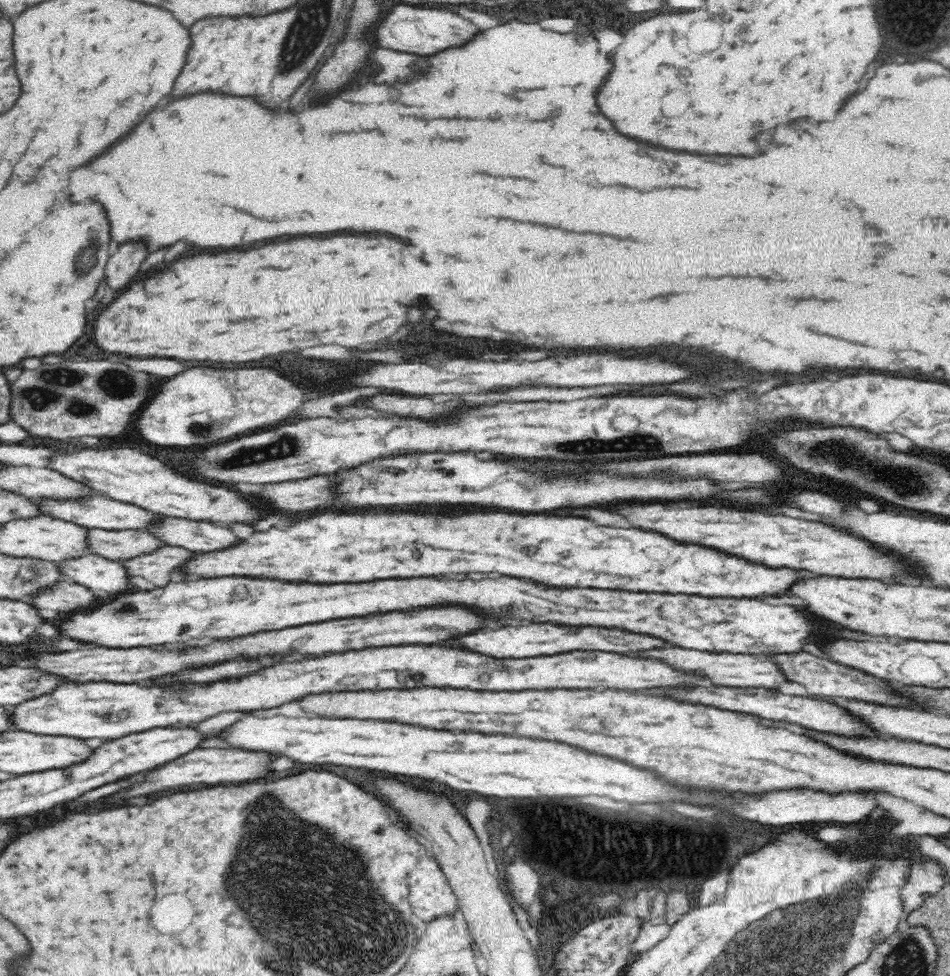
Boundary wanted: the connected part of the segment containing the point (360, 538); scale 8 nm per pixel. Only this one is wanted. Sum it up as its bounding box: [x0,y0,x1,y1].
[177,514,814,598]

